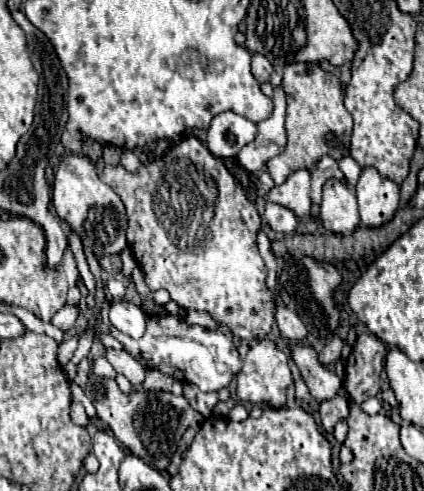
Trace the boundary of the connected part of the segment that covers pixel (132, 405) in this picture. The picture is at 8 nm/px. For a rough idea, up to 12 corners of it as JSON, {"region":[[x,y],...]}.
{"region":[[90,374],[98,418],[138,458],[166,470],[204,416],[164,390],[124,394]]}

